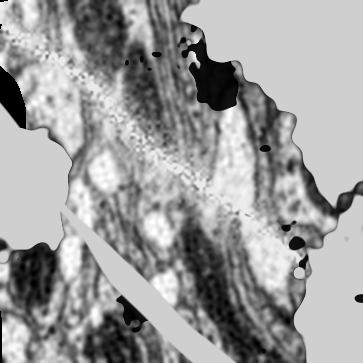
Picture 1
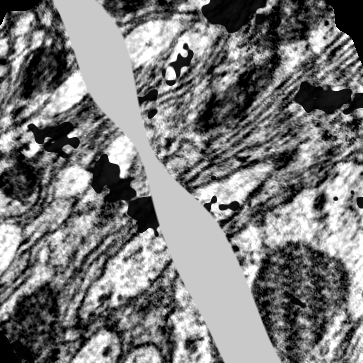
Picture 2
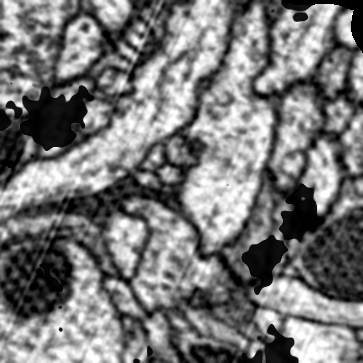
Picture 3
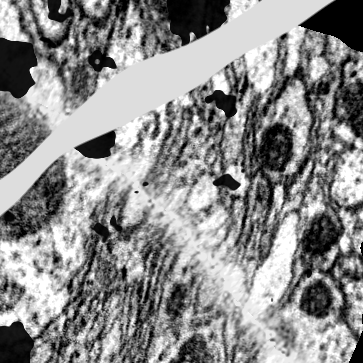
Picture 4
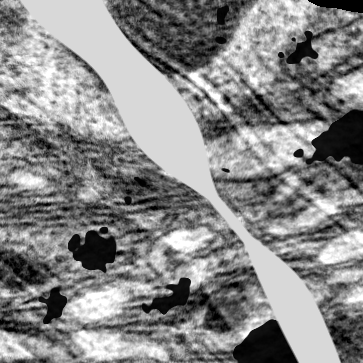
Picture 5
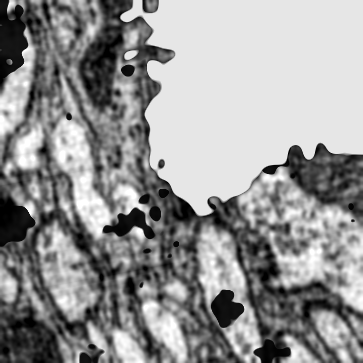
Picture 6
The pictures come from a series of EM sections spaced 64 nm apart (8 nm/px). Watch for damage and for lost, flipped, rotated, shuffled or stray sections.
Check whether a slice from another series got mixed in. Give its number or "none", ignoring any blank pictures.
3

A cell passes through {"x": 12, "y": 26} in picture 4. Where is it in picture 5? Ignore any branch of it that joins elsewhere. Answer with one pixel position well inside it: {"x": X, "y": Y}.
{"x": 32, "y": 69}

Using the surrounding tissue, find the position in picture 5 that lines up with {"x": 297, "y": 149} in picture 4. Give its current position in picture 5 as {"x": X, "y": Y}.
{"x": 228, "y": 337}

